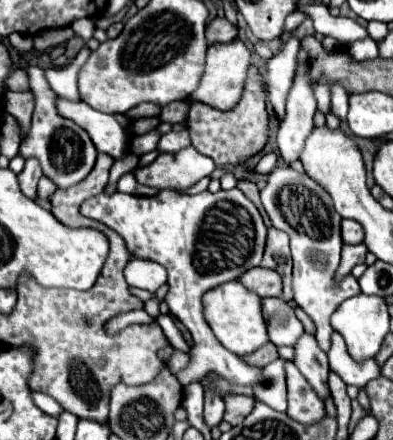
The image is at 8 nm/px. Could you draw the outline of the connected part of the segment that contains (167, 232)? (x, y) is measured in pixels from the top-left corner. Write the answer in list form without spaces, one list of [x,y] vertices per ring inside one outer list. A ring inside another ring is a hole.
[[[238,187],[230,191],[220,189],[218,193],[202,191],[198,195],[160,191],[152,197],[130,193],[107,195],[102,192],[86,199],[80,211],[82,215],[118,231],[134,257],[152,259],[166,267],[170,289],[164,301],[194,339],[190,363],[178,373],[178,381],[182,385],[204,379],[208,371],[216,371],[234,385],[256,387],[256,383],[264,379],[260,367],[252,367],[238,355],[224,349],[204,319],[202,297],[210,289],[234,281],[244,271],[258,267],[262,261],[266,225],[254,203]]]

